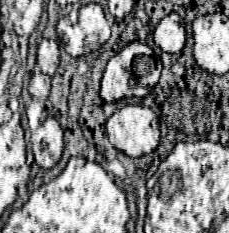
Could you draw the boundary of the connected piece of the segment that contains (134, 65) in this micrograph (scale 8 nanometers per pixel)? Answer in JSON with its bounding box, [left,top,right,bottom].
[101,42,161,102]

